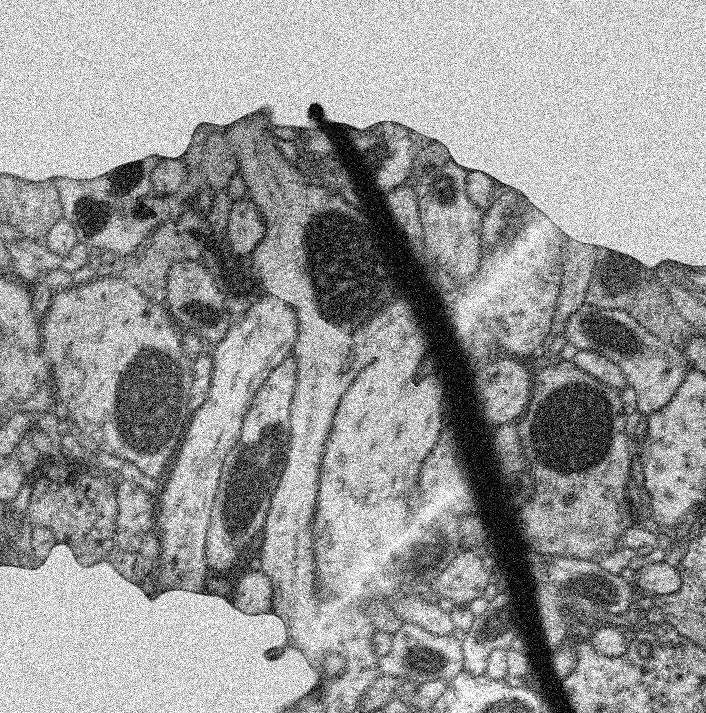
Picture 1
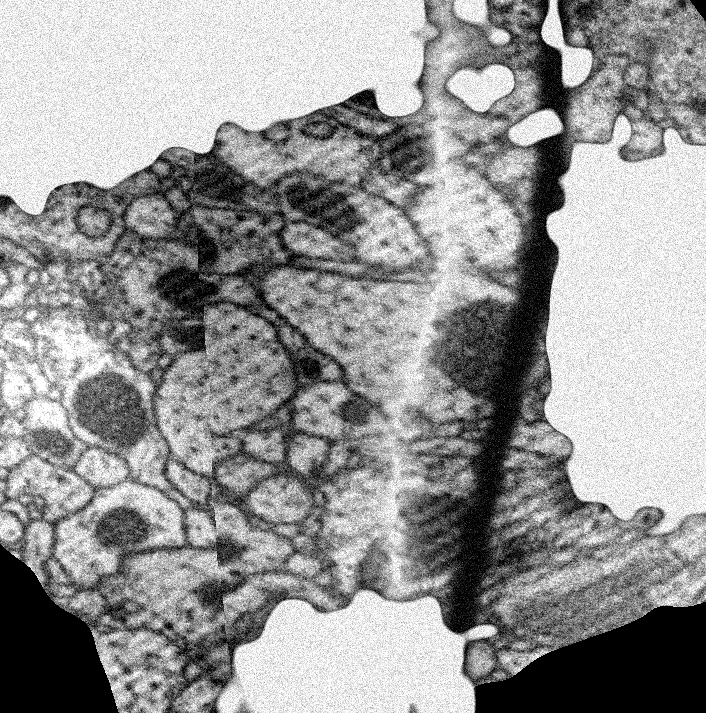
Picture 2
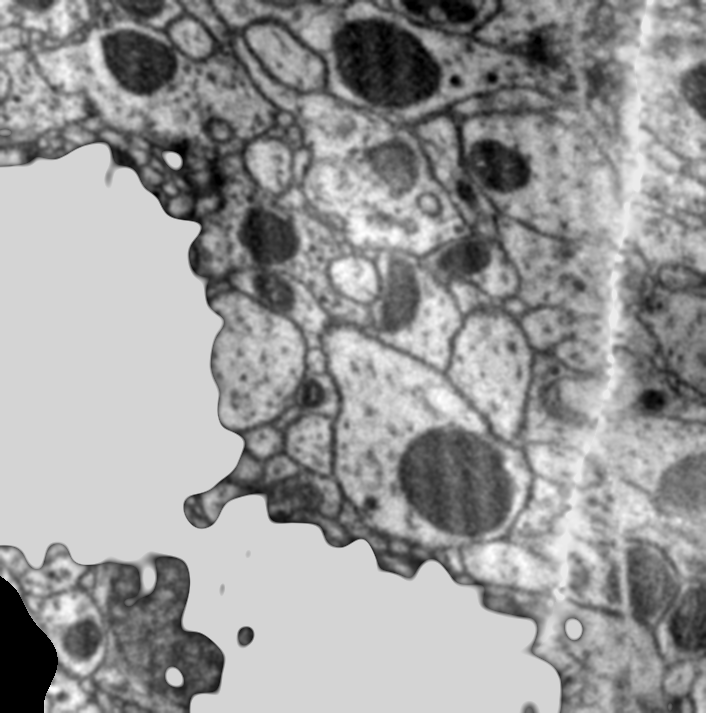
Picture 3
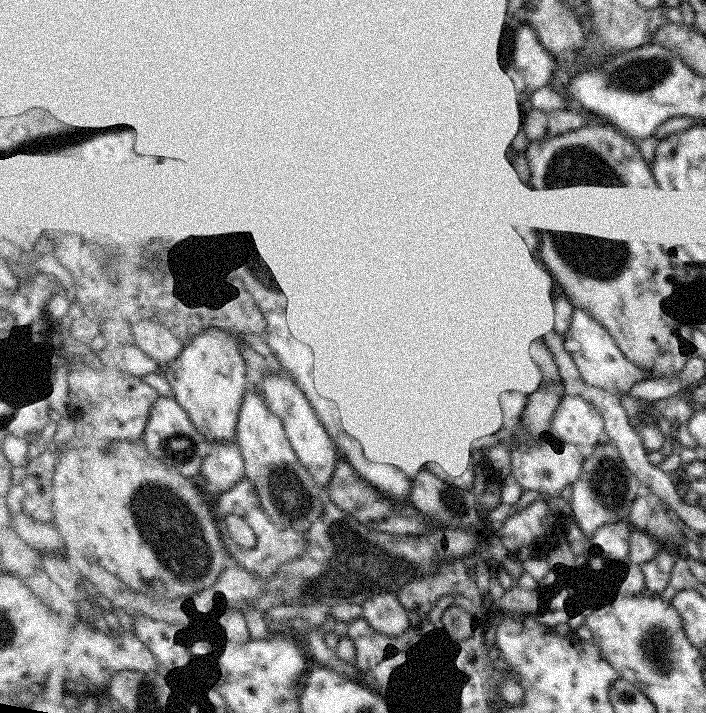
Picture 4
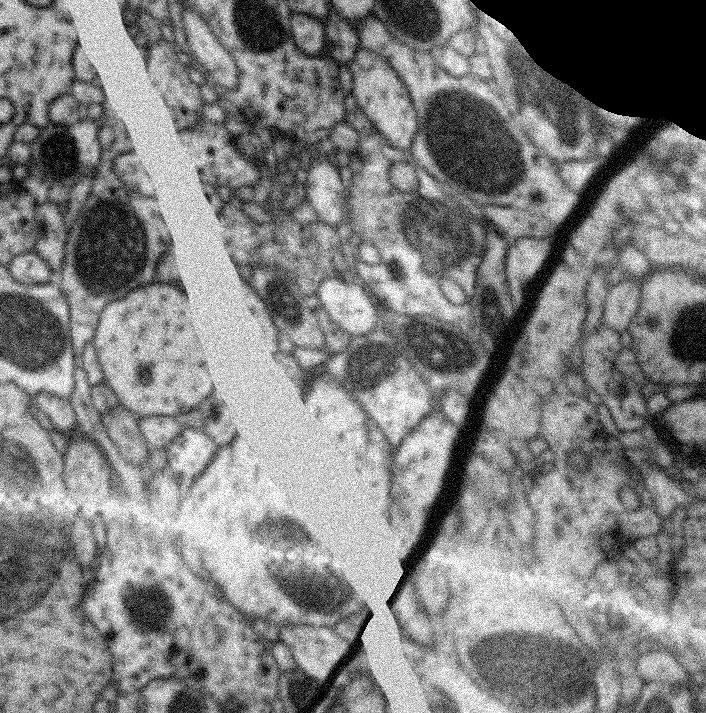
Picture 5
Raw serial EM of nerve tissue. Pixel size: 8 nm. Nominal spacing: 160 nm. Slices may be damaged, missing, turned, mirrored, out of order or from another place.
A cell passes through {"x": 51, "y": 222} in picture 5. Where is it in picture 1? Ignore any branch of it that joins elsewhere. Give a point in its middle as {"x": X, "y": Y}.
{"x": 504, "y": 620}

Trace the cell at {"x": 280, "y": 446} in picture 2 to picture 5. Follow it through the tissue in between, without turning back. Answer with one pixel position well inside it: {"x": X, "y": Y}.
{"x": 159, "y": 431}

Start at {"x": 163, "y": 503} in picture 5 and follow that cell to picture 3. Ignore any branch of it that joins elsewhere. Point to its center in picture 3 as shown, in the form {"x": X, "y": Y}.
{"x": 331, "y": 495}

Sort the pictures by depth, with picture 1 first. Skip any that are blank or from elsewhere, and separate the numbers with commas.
1, 4, 2, 3, 5

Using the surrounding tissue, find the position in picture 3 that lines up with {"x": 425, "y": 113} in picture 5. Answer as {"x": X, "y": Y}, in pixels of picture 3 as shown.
{"x": 336, "y": 63}

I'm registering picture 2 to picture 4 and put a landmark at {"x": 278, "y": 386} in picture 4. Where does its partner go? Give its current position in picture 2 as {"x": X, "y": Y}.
{"x": 394, "y": 256}

